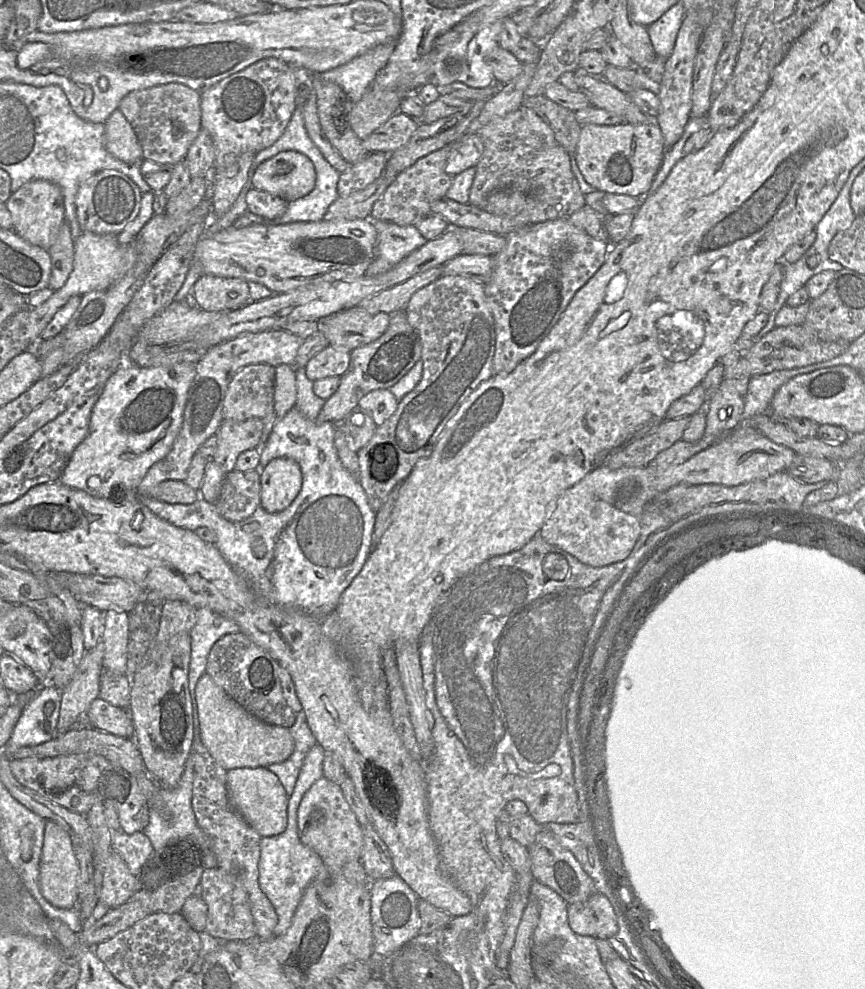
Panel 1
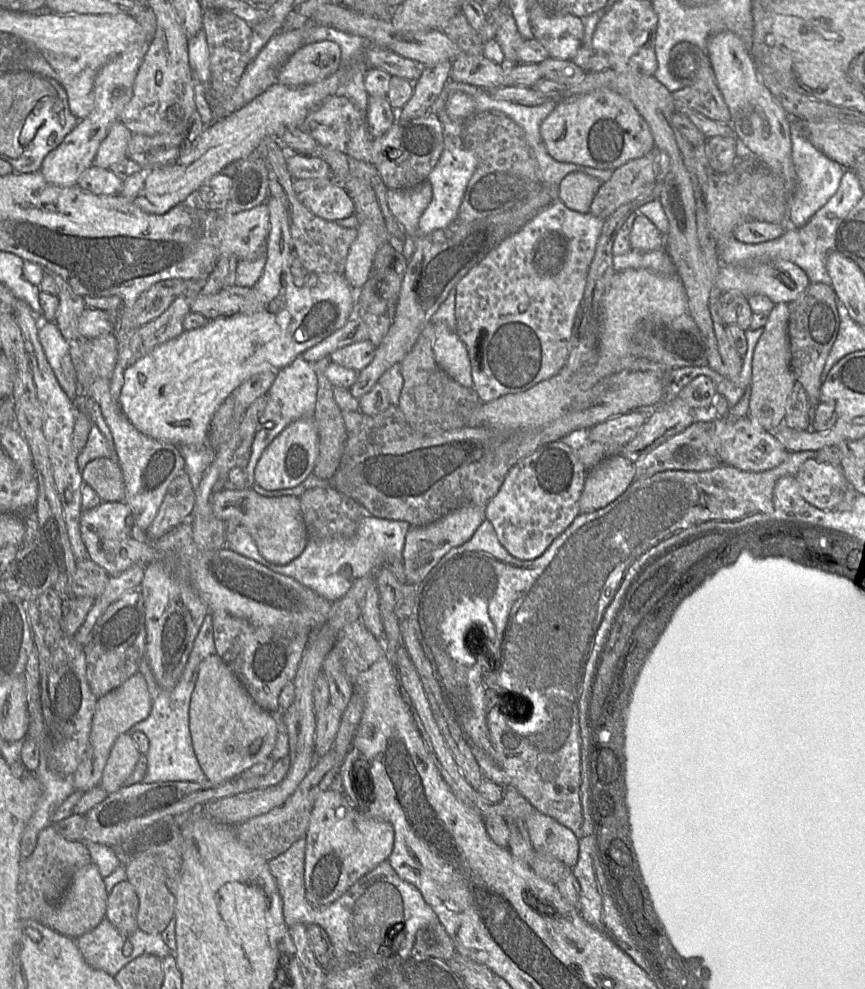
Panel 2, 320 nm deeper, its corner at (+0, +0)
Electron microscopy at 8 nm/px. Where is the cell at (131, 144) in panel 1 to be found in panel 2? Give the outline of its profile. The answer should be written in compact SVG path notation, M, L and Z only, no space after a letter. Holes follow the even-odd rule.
M121 121L113 123L98 148L93 164L109 169L112 165L126 159L131 135L132 133Z

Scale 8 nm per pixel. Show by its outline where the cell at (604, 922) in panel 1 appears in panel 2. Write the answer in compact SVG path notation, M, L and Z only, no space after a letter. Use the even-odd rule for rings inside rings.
M533 810L524 820L534 852L544 852L572 869L578 859L578 839L553 818Z

